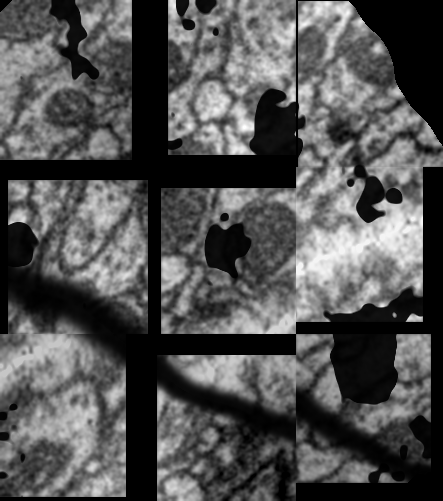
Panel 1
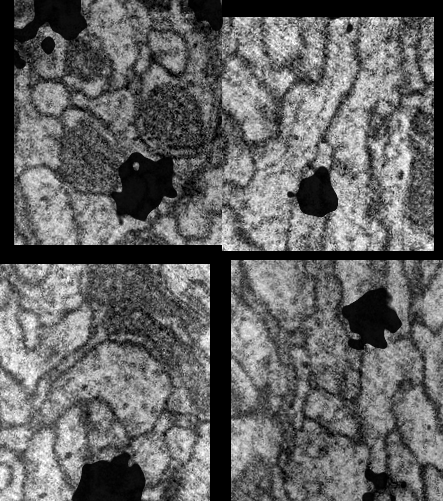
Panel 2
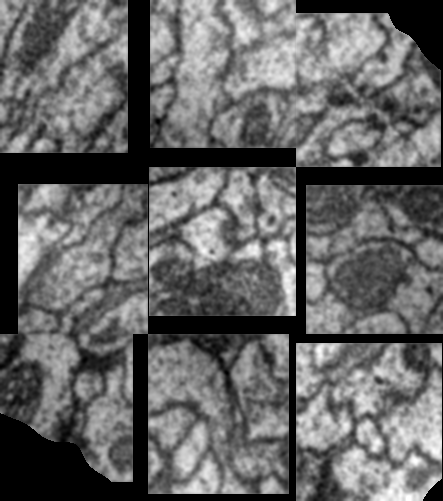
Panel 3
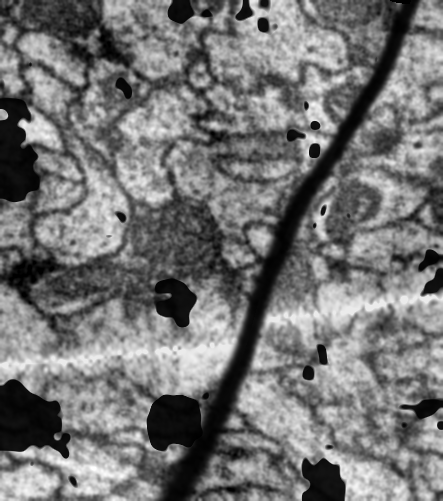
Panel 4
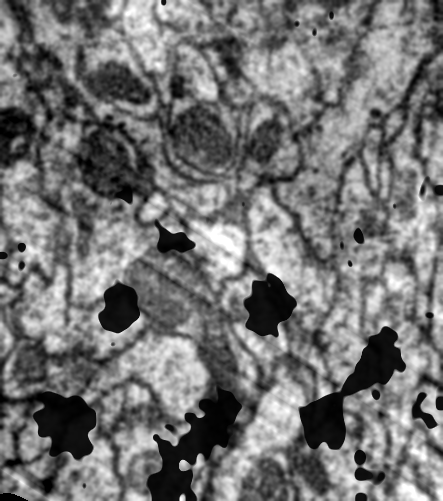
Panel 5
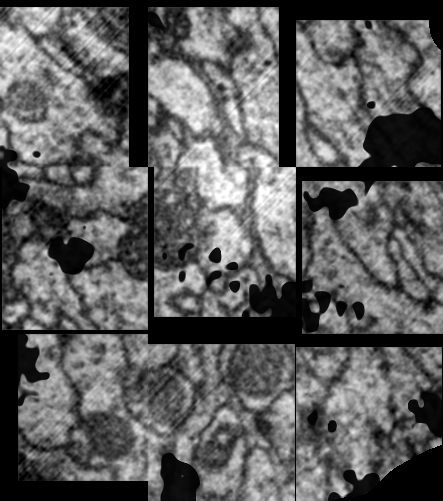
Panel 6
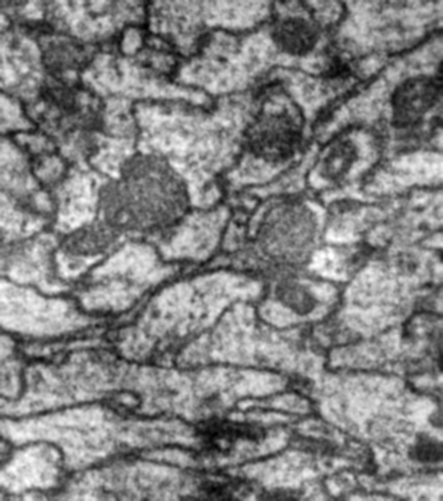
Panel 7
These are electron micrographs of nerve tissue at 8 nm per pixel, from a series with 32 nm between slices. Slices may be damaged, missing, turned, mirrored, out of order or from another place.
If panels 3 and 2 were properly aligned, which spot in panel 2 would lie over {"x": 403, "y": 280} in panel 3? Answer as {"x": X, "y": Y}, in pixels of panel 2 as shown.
{"x": 57, "y": 138}

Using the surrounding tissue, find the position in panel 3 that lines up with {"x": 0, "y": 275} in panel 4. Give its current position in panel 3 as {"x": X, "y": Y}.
{"x": 75, "y": 378}

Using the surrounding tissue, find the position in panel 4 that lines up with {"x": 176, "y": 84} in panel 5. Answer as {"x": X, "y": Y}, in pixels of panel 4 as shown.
{"x": 337, "y": 264}

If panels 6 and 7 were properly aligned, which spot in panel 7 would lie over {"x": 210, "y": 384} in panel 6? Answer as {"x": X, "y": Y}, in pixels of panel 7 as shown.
{"x": 282, "y": 179}

